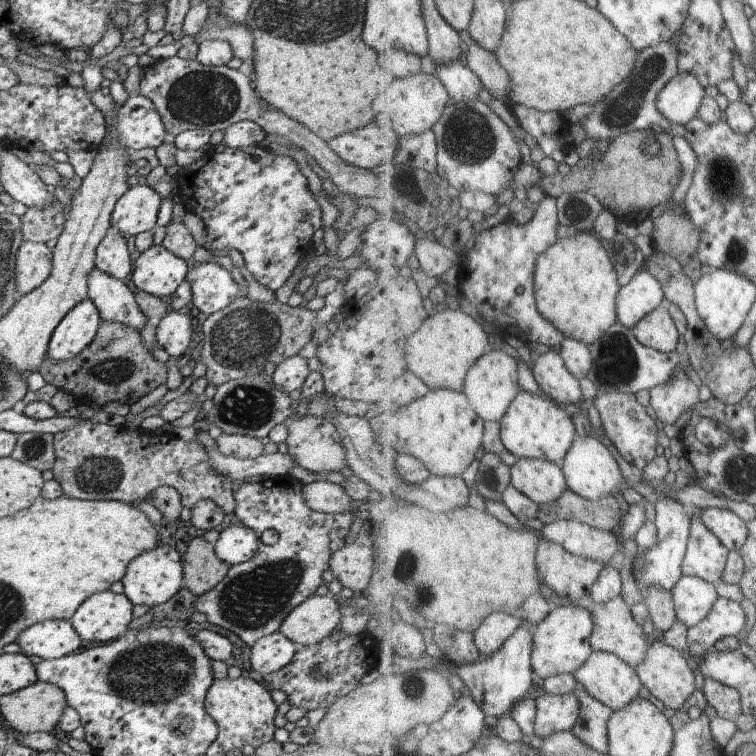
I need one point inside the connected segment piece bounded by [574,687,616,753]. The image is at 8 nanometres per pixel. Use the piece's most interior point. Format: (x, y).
(594, 725)

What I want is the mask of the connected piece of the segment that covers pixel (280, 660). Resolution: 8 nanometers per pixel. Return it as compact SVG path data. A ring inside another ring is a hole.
M279 630L264 635L251 646L251 670L256 670L262 675L276 672L292 660L295 650L296 644Z

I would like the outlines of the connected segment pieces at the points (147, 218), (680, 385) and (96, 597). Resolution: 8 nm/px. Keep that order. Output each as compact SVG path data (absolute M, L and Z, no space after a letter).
M136 185L116 201L111 214L111 226L126 236L152 231L157 221L161 196L148 185Z
M684 372L672 382L653 388L650 404L658 414L661 423L676 424L684 411L700 402L702 388L690 380Z
M110 588L91 594L69 621L82 640L108 642L128 630L134 607L123 592L116 594Z

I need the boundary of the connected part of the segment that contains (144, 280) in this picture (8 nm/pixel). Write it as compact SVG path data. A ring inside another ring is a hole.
M152 245L148 250L141 252L134 262L131 286L140 291L146 291L157 297L172 296L178 285L185 280L188 272L188 263L184 259L173 255L164 245Z

